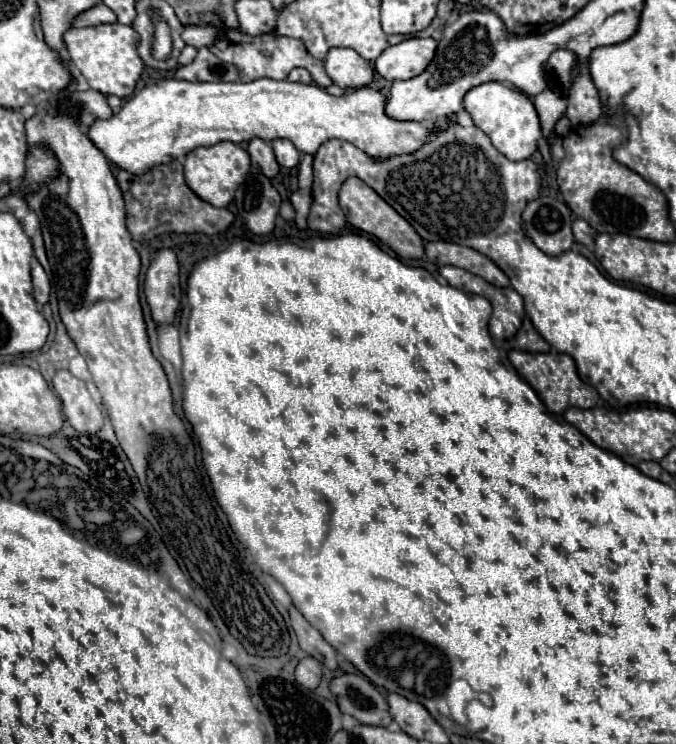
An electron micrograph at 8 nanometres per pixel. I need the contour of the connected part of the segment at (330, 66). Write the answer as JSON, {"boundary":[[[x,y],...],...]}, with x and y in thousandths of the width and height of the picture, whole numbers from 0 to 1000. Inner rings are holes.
{"boundary":[[[487,65],[484,75],[481,75],[481,94],[484,94],[484,102],[504,118],[534,118],[534,116],[543,116],[549,108],[552,108],[552,89],[549,83],[537,81],[525,67],[519,65]]]}

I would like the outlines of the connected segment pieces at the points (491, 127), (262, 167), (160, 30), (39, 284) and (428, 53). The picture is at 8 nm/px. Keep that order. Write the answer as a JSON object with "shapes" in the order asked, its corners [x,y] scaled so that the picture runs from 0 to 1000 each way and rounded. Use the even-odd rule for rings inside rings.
{"shapes":[[[[720,110],[697,118],[688,129],[688,148],[697,153],[706,172],[720,177],[732,199],[744,204],[753,215],[777,215],[794,202],[800,185],[800,167],[786,134],[741,110]]],[[[374,185],[365,196],[365,204],[371,210],[371,220],[383,231],[389,231],[395,239],[404,239],[404,237],[413,234],[413,220],[407,215],[407,207],[404,207],[404,199],[401,199],[398,191]]],[[[229,11],[223,13],[223,24],[226,24],[226,35],[229,35],[229,54],[223,62],[223,73],[232,81],[247,81],[253,75],[253,65],[256,65],[253,40],[250,40],[244,24],[238,24]]],[[[49,344],[49,349],[46,349],[46,374],[49,374],[52,403],[55,403],[58,409],[67,409],[67,406],[72,403],[72,390],[75,390],[75,384],[72,384],[72,374],[70,374],[64,358],[55,352],[52,344]]],[[[602,51],[570,65],[555,81],[555,94],[575,110],[620,102],[643,75],[643,59],[641,51]]]]}

